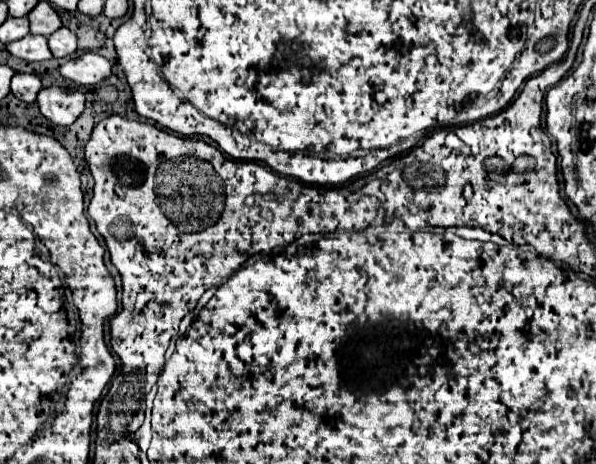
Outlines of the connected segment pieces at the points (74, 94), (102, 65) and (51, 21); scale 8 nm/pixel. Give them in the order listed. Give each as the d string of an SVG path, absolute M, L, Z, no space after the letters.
M43 88L37 96L41 114L57 126L69 126L85 108L85 94L75 88Z
M83 52L79 56L69 58L59 72L61 76L81 86L91 86L91 84L101 84L111 74L111 62L99 54Z
M39 2L29 14L27 14L29 22L31 22L31 34L41 34L41 36L49 36L55 30L61 28L61 18L55 12L55 8L49 2Z

